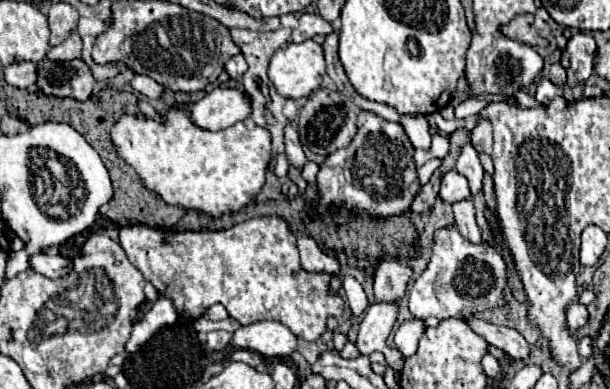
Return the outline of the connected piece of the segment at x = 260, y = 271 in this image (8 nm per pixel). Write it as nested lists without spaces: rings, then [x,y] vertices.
[[[254,217],[220,231],[182,231],[168,237],[166,243],[164,231],[160,229],[150,229],[146,225],[122,227],[120,245],[126,251],[130,263],[142,271],[144,279],[152,281],[158,293],[174,301],[174,307],[182,317],[198,319],[214,303],[222,303],[228,315],[240,325],[272,319],[284,323],[294,335],[304,337],[306,341],[316,341],[326,331],[328,317],[342,315],[344,311],[342,299],[328,291],[330,277],[324,273],[306,273],[300,267],[296,235],[282,217]]]

